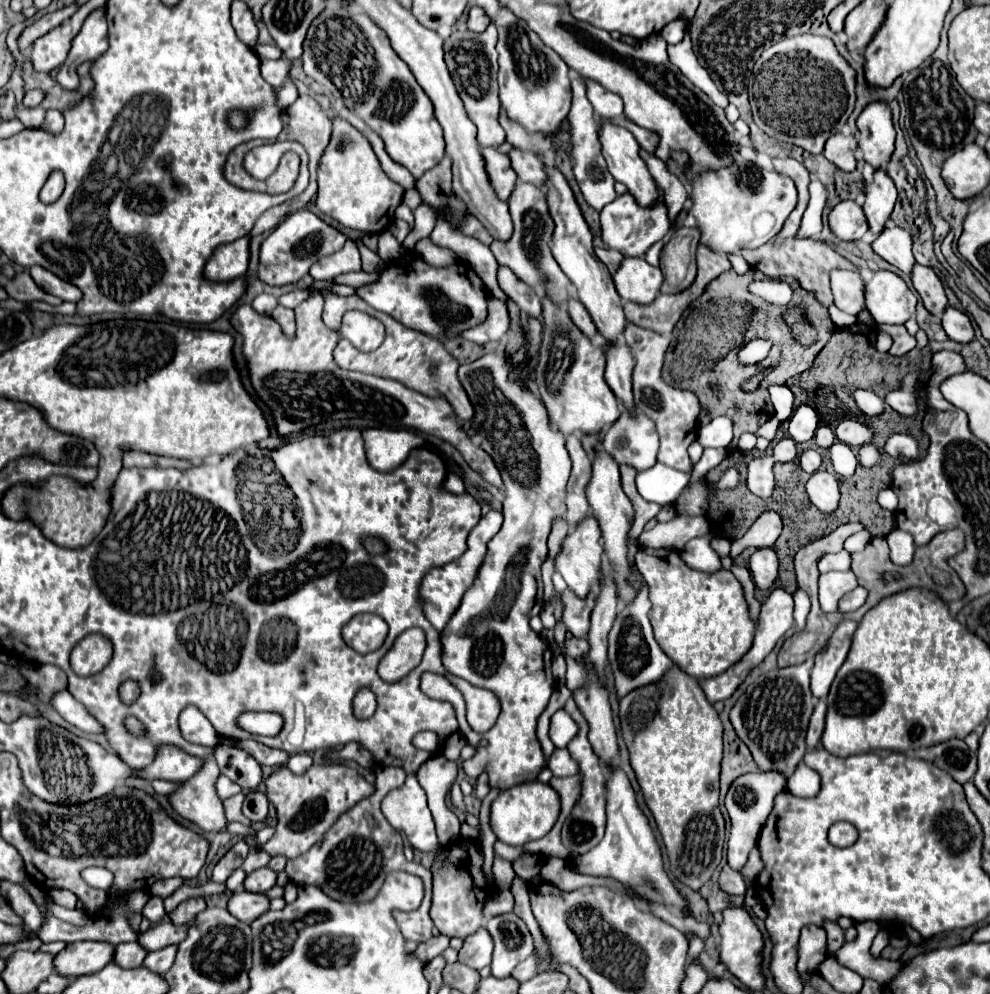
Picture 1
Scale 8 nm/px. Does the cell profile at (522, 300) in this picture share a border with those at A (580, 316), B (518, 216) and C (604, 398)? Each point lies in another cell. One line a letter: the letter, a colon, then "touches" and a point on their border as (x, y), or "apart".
A: apart
B: touches (522, 282)
C: touches (542, 309)

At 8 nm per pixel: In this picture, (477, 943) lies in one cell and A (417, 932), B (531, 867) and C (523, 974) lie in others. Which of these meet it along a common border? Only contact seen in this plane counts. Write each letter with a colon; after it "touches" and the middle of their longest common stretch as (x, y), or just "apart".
A: apart
B: apart
C: apart

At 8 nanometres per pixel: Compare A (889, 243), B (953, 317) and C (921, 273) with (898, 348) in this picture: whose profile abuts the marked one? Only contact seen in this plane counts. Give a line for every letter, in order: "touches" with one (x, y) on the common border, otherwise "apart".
A: apart
B: apart
C: apart

